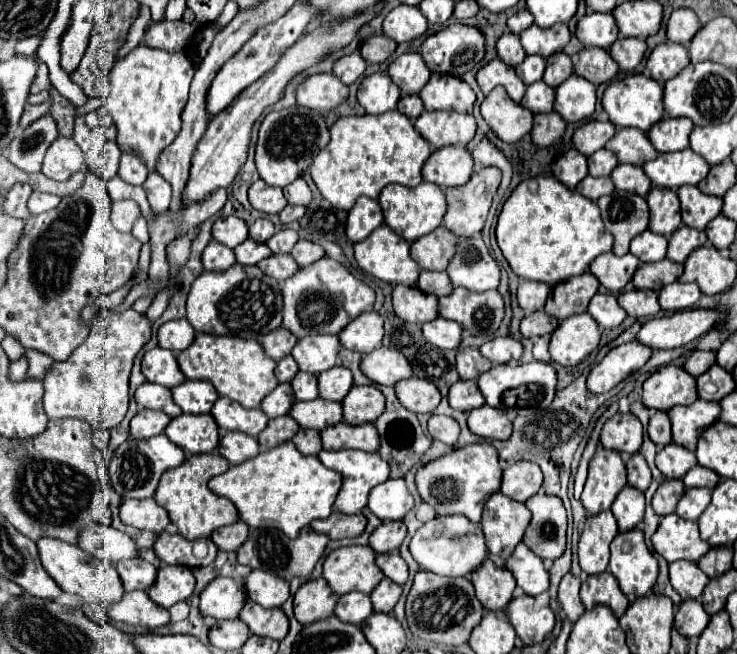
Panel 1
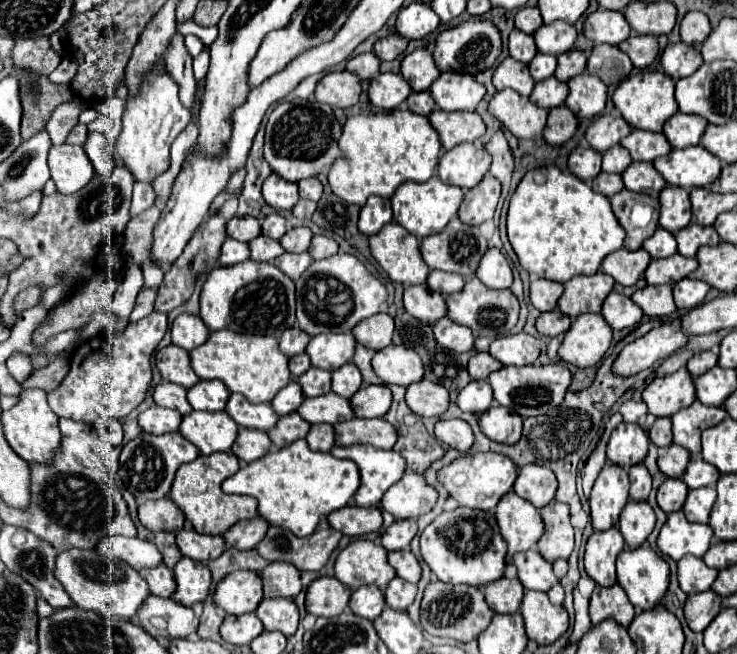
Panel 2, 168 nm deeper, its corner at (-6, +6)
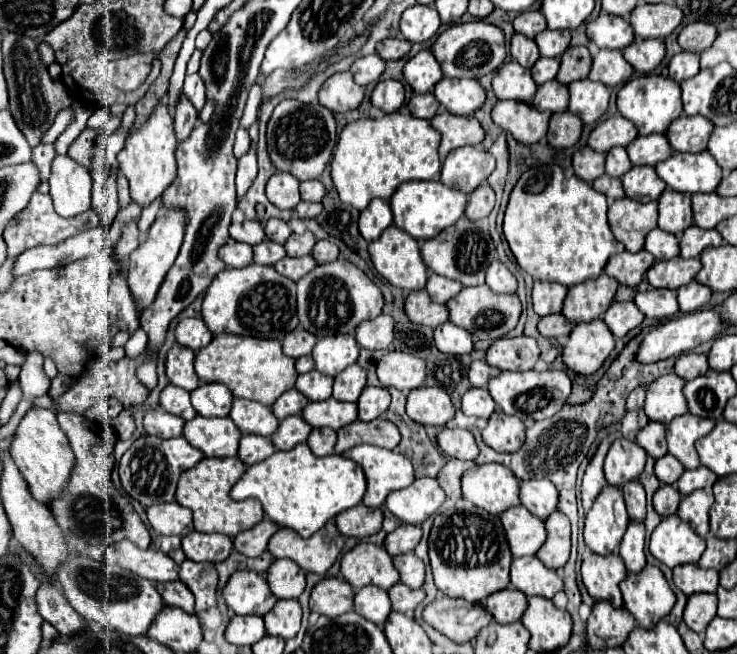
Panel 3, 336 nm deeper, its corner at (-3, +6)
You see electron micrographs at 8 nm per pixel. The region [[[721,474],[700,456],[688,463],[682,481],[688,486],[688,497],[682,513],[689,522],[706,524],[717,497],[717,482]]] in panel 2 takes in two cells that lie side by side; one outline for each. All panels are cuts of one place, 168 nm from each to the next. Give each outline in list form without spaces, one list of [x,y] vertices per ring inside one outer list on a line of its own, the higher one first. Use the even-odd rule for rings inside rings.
[[[700,456],[691,459],[688,463],[684,476],[681,477],[688,489],[695,490],[703,486],[717,487],[717,482],[721,474],[710,463],[706,462]]]
[[[703,486],[695,490],[689,489],[682,513],[686,515],[689,522],[706,524],[716,497],[717,487]]]

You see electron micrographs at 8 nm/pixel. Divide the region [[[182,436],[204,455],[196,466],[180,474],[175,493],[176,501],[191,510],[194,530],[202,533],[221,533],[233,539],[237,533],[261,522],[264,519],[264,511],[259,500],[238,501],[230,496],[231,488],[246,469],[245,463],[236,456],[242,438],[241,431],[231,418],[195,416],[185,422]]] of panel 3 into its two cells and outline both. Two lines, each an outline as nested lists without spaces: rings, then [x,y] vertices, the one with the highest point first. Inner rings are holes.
[[[195,416],[184,424],[182,436],[191,446],[201,450],[204,457],[237,455],[241,431],[230,417]]]
[[[236,455],[204,457],[196,466],[180,474],[175,498],[181,506],[191,510],[195,531],[221,533],[233,539],[237,533],[250,529],[264,519],[264,511],[259,500],[238,501],[230,496],[231,488],[243,476],[245,469],[245,463]]]

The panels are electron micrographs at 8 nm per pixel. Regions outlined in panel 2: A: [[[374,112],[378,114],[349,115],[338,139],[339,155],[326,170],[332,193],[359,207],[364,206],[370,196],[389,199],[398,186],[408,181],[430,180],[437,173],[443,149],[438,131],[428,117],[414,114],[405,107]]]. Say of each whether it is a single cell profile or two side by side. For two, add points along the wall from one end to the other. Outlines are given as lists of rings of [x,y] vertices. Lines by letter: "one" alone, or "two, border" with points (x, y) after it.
A: one

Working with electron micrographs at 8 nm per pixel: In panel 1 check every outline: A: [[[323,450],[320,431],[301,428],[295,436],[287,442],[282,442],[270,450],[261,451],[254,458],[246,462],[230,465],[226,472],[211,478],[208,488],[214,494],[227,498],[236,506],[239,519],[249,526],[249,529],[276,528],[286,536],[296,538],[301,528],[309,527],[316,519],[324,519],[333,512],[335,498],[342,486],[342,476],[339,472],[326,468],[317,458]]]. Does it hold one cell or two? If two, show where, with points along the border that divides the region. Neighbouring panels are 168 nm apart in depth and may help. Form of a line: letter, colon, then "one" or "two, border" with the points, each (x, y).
A: two, border (291, 440), (302, 453), (316, 455)

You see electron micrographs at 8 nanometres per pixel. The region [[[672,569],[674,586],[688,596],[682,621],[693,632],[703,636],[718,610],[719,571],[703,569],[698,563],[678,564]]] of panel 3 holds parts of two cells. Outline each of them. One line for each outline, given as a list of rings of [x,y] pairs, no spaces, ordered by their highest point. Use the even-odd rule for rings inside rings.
[[[698,563],[678,564],[673,569],[673,582],[686,596],[698,593],[716,593],[719,585],[719,571],[703,569]]]
[[[716,593],[690,594],[682,611],[682,621],[688,628],[704,635],[711,620],[716,618],[718,597]]]

